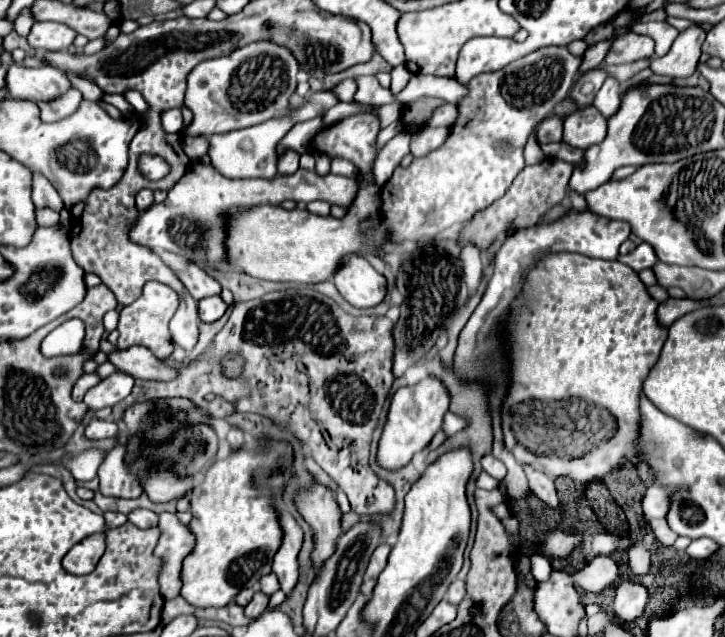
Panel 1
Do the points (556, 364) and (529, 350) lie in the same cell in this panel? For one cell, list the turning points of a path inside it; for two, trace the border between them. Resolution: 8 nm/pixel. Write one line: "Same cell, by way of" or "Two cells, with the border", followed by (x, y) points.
Same cell, by way of (541, 359)

